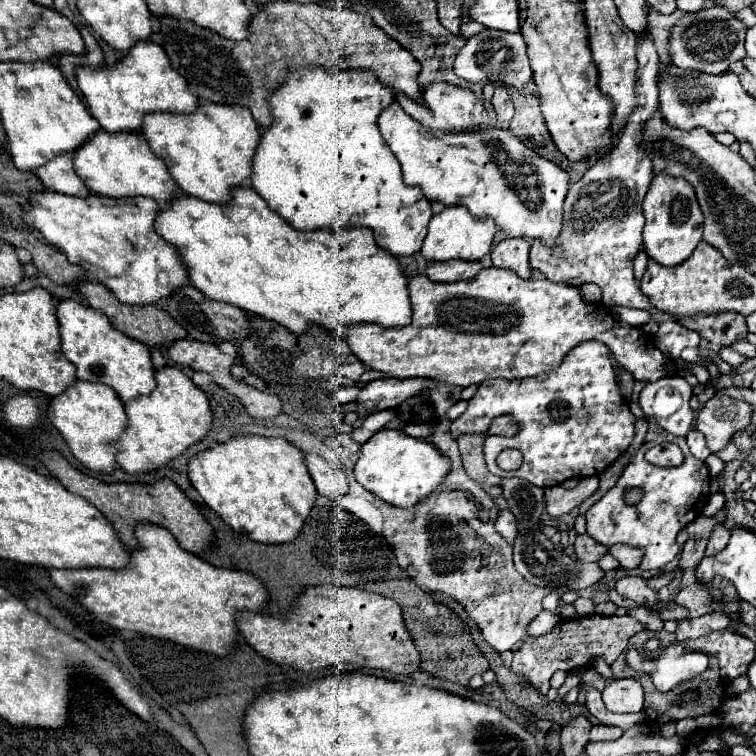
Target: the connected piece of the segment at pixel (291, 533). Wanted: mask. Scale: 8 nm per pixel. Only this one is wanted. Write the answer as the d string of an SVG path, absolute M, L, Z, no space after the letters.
M233 437L209 451L197 453L189 461L187 473L203 501L231 529L243 531L259 543L293 541L317 497L313 479L303 465L303 451L283 437Z

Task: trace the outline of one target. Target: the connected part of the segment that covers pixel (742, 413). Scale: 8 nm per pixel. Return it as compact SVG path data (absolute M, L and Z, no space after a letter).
M713 397L699 411L695 427L705 435L711 453L719 453L727 447L737 431L749 425L749 421L749 403L731 397Z

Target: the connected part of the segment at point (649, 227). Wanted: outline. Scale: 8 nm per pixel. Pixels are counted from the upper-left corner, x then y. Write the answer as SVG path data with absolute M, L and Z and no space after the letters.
M667 173L655 175L643 199L643 215L645 215L643 249L651 259L655 259L661 265L673 267L683 263L701 241L703 213L697 203L693 187L689 187L689 181L681 177L671 177Z

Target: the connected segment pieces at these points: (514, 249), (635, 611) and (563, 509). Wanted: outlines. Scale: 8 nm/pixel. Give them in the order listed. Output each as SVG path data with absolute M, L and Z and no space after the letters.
M503 239L491 253L493 267L511 269L523 279L531 279L529 265L529 247L531 243L525 239Z
M637 607L628 610L628 614L635 617L637 621L641 621L641 625L645 625L645 629L649 631L661 631L663 629L663 619L657 615L657 611L649 609L649 607Z
M599 477L581 479L575 489L563 489L561 485L545 489L545 509L551 517L561 517L571 509L579 507L585 499L589 499L599 489Z

